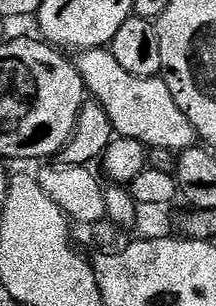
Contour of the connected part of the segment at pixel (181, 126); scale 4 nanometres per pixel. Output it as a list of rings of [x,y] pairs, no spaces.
[[[108,48],[79,51],[74,61],[76,71],[84,81],[85,91],[100,102],[102,108],[106,108],[106,116],[110,116],[110,124],[119,137],[138,140],[145,148],[164,148],[175,152],[197,145],[194,124],[190,124],[190,120],[186,120],[186,112],[174,104],[174,96],[170,96],[170,88],[163,77],[130,76],[130,72],[114,60]]]

